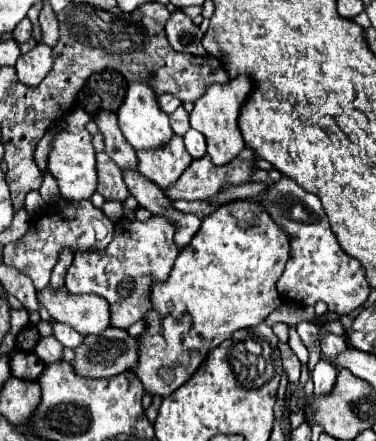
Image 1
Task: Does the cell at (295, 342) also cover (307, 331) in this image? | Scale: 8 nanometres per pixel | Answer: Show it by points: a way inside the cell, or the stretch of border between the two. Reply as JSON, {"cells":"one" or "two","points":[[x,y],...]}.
{"cells":"two","points":[[296,326],[296,331],[299,337],[301,338],[302,342],[309,351],[309,360],[306,364]]}

